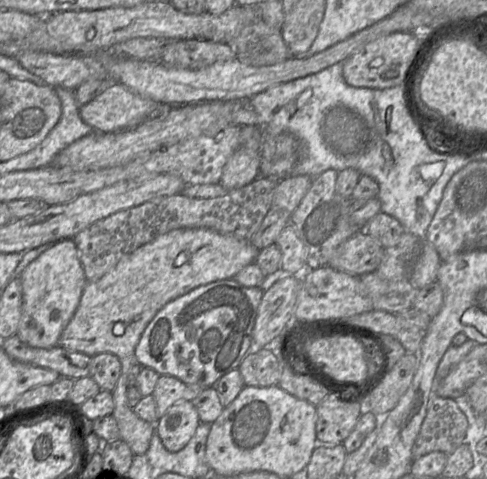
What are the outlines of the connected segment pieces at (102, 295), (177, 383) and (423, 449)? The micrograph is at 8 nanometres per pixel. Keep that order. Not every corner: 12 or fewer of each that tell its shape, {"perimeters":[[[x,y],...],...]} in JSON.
{"perimeters":[[[175,229],[87,282],[58,345],[111,353],[120,439],[146,453],[154,424],[128,404],[145,328],[168,302],[234,278],[259,252]],[[160,375],[153,391],[157,421],[179,400],[201,389]],[[433,394],[412,447],[413,460],[451,454],[464,443],[467,416]]]}

